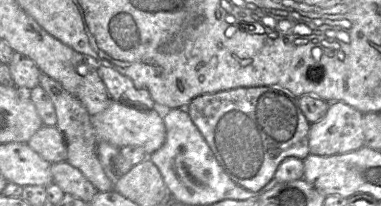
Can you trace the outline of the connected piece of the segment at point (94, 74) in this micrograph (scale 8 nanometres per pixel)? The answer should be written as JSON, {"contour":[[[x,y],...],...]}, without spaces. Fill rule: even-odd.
{"contour":[[[80,64],[77,67],[77,72],[83,76],[78,99],[85,106],[90,116],[104,111],[113,100],[111,100],[97,69],[87,64]]]}

